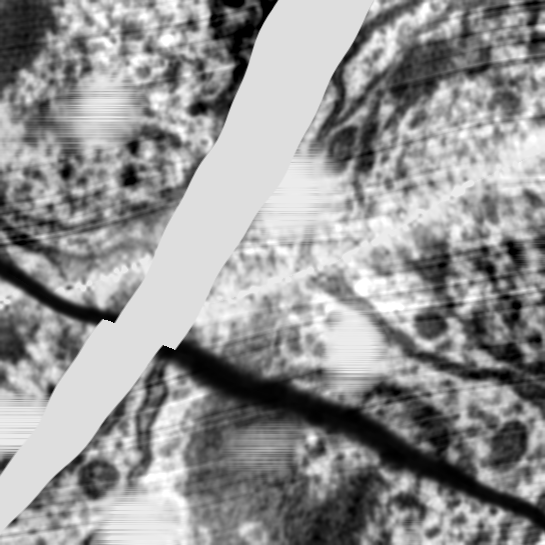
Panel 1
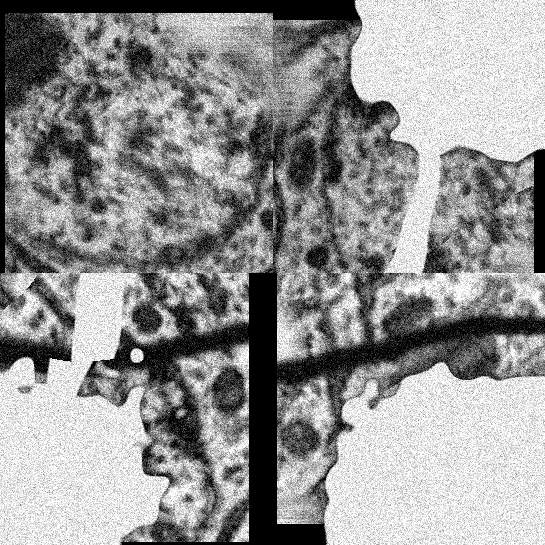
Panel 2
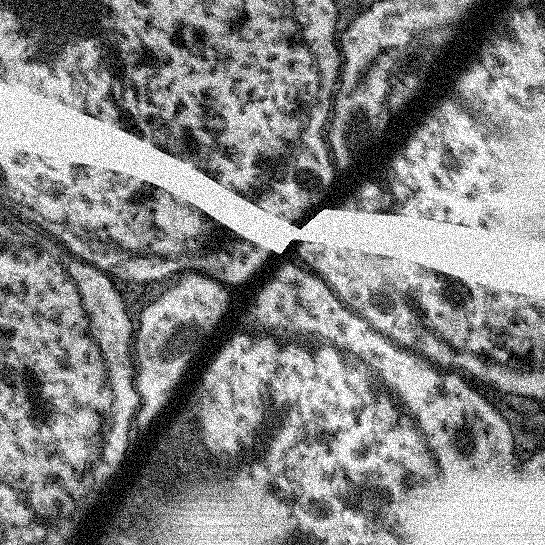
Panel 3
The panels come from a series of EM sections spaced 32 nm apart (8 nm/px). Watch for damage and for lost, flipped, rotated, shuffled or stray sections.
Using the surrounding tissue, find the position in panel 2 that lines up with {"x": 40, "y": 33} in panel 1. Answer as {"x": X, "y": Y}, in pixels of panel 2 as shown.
{"x": 53, "y": 57}

